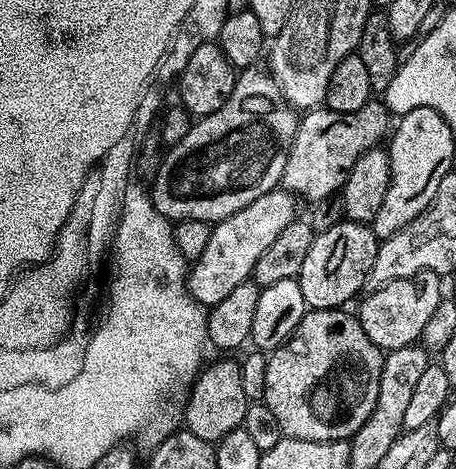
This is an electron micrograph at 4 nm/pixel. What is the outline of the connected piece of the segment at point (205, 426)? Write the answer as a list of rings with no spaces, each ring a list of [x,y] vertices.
[[[218,357],[215,363],[207,362],[197,374],[184,400],[185,430],[196,433],[204,441],[217,444],[224,433],[243,426],[248,406],[241,380],[242,364],[234,357]]]

